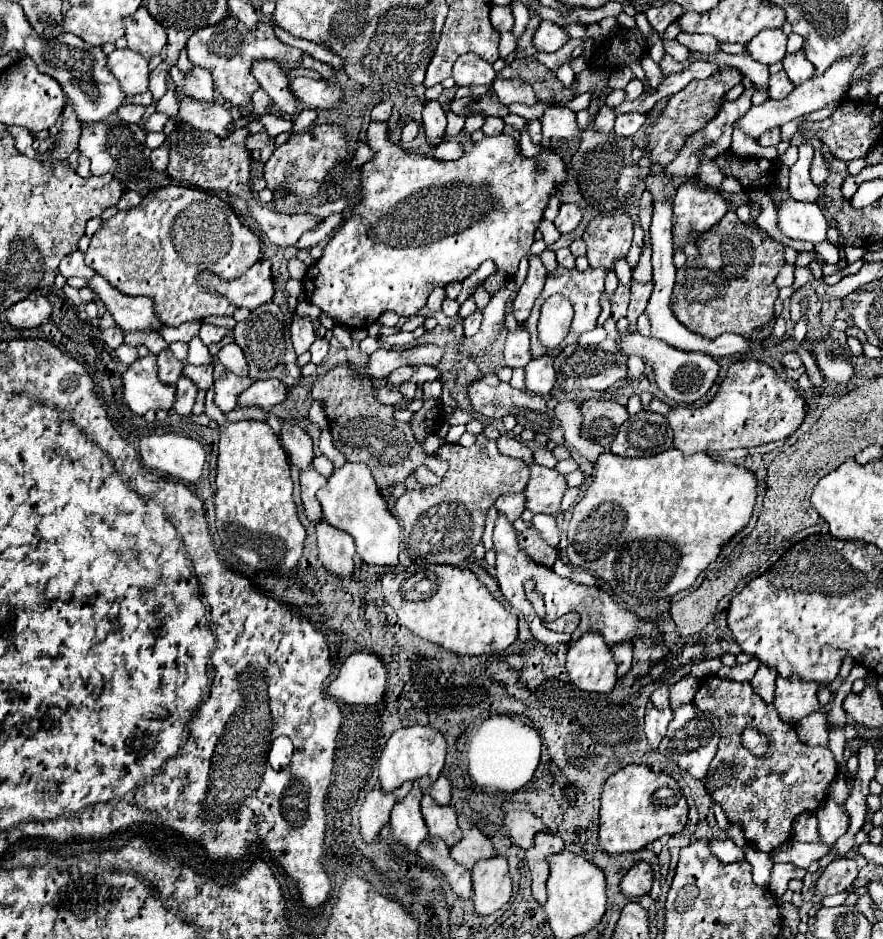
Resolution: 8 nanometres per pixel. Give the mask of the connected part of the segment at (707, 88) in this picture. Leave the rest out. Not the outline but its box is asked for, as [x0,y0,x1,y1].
[645,68,743,166]

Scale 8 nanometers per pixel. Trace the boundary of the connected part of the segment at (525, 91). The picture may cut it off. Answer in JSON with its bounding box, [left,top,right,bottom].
[493,78,537,106]

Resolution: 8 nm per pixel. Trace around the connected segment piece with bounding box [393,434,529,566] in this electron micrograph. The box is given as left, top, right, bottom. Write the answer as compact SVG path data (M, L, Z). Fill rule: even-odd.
M477 434L473 446L463 448L459 444L445 444L437 450L437 456L449 462L449 470L439 486L425 490L405 490L393 508L399 518L405 546L413 562L417 564L453 564L469 558L475 544L483 536L487 510L501 494L521 492L529 482L529 468L515 458L503 456L497 450L497 442L483 434Z

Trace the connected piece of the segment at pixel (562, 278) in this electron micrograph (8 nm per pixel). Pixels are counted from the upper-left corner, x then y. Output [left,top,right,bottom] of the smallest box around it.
[523,266,607,358]

